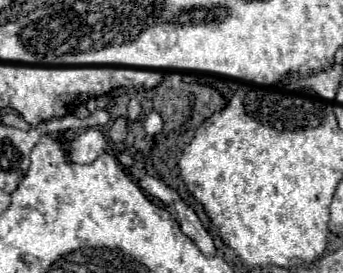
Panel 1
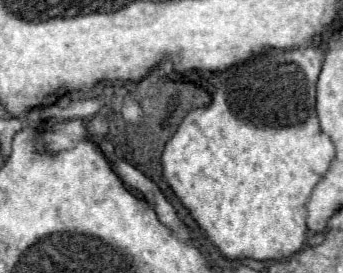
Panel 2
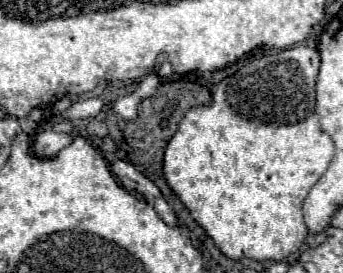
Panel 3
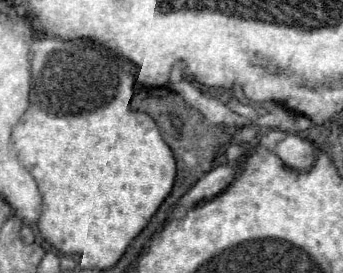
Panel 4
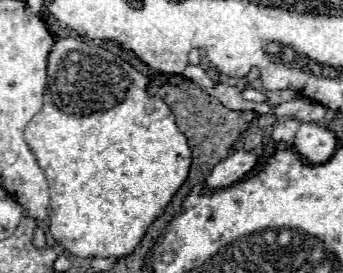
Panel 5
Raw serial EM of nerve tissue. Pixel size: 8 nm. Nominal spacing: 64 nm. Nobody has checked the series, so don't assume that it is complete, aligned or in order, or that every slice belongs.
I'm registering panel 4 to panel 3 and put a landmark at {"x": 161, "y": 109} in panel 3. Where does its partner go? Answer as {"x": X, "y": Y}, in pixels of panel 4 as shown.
{"x": 179, "y": 116}

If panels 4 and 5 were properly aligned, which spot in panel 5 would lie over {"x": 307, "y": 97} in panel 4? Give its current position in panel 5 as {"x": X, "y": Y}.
{"x": 324, "y": 86}

